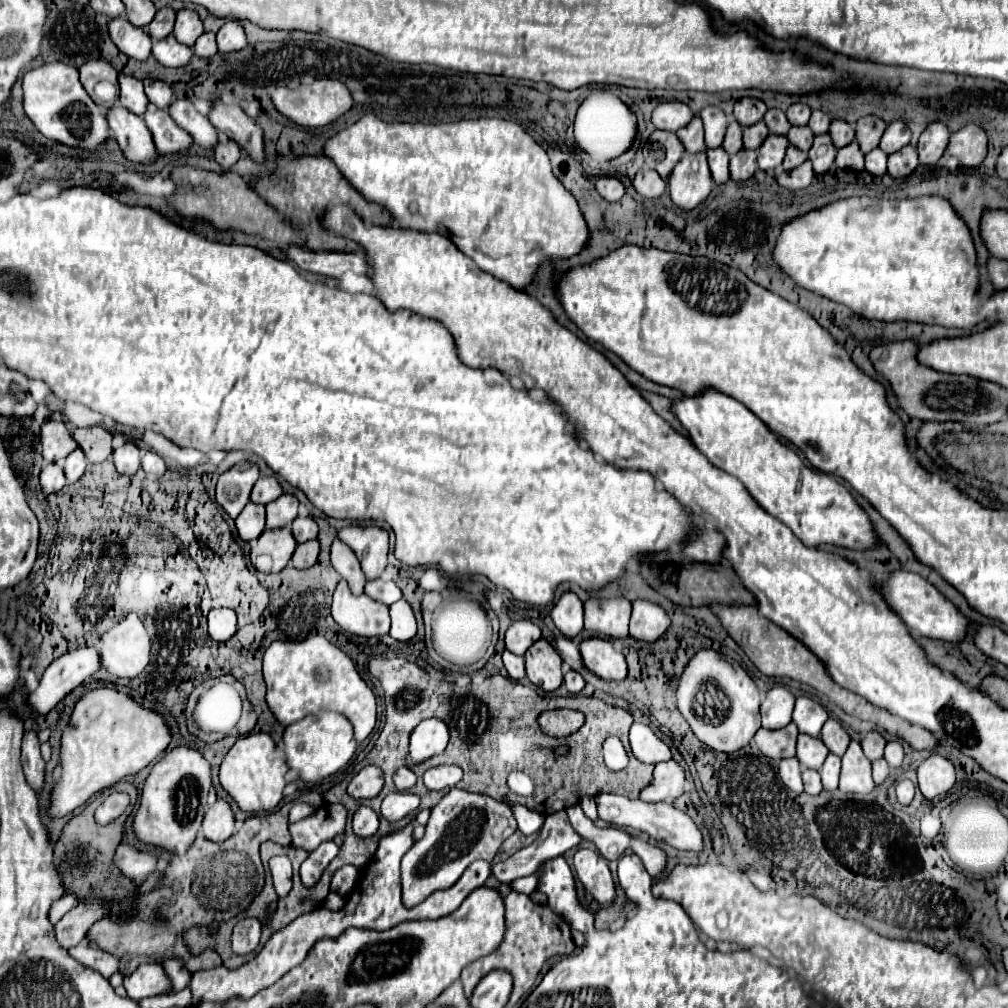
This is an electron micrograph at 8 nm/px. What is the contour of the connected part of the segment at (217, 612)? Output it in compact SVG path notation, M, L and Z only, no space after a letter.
M212 609L208 613L208 635L214 641L228 641L236 633L236 613L232 609Z

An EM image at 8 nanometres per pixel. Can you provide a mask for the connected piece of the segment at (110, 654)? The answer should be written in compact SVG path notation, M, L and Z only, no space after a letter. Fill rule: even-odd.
M136 613L108 629L98 645L100 667L114 679L136 677L150 661L150 639Z

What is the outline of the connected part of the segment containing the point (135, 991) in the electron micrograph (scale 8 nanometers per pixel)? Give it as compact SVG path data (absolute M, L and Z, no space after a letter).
M150 963L150 965L140 965L132 975L128 975L124 979L124 987L130 999L140 999L166 993L170 989L170 983L166 981L162 965Z

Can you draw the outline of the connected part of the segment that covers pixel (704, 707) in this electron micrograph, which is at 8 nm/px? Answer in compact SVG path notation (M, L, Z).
M714 649L696 651L686 663L676 689L678 711L694 735L714 751L734 753L750 743L760 729L760 695L752 677L738 665L726 661Z

